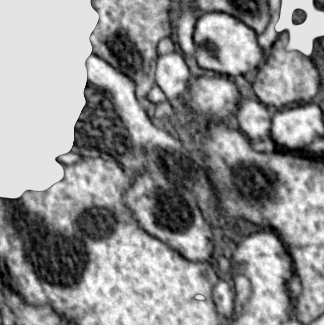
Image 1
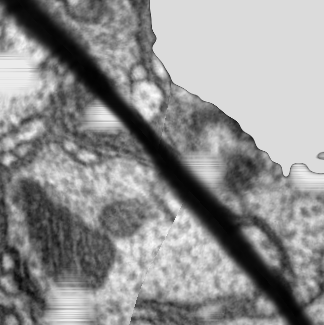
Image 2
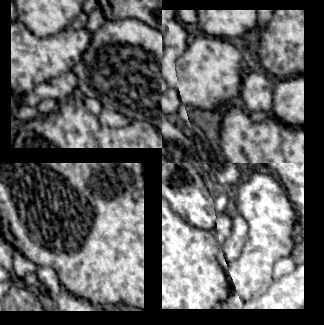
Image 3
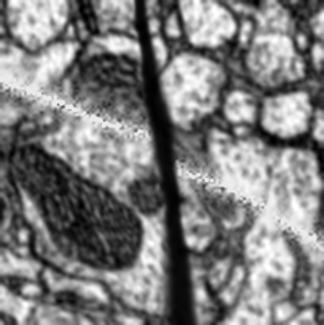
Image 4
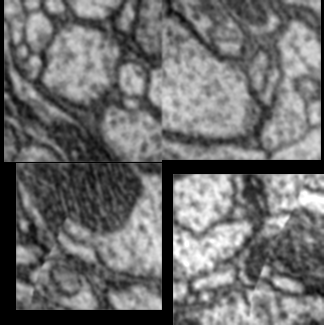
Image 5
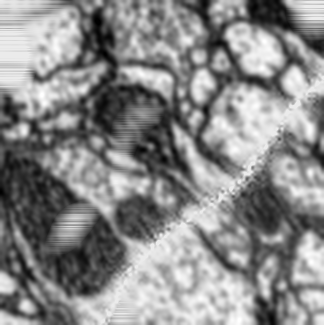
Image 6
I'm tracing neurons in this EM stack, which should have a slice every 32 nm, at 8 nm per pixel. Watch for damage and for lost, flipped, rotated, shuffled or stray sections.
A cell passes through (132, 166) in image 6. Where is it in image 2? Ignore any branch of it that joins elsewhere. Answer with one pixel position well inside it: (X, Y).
(85, 156)

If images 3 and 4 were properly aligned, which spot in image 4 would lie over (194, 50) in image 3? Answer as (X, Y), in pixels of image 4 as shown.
(176, 65)

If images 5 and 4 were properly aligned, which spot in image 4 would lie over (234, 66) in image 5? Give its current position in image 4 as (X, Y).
(196, 263)

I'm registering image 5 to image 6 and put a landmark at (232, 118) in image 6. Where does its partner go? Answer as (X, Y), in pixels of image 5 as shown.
(69, 60)

